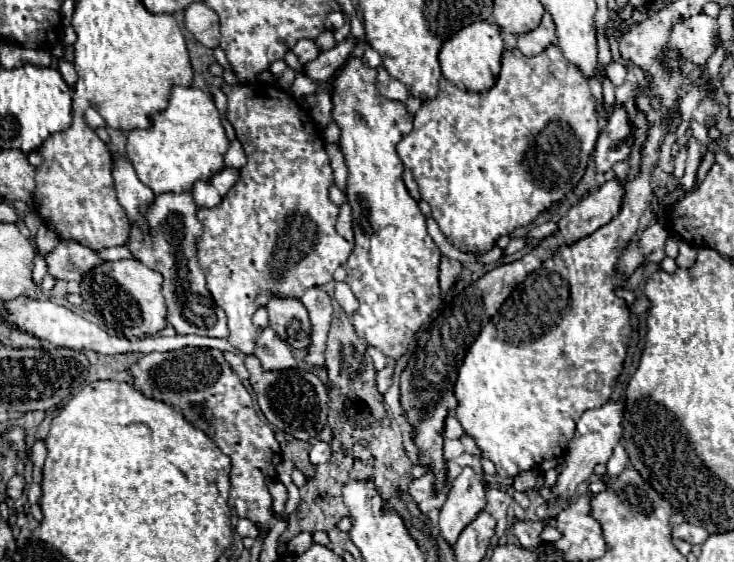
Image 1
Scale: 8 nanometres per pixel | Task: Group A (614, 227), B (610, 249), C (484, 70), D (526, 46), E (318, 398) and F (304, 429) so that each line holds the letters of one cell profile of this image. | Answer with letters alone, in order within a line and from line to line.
A B
C
D
E F

